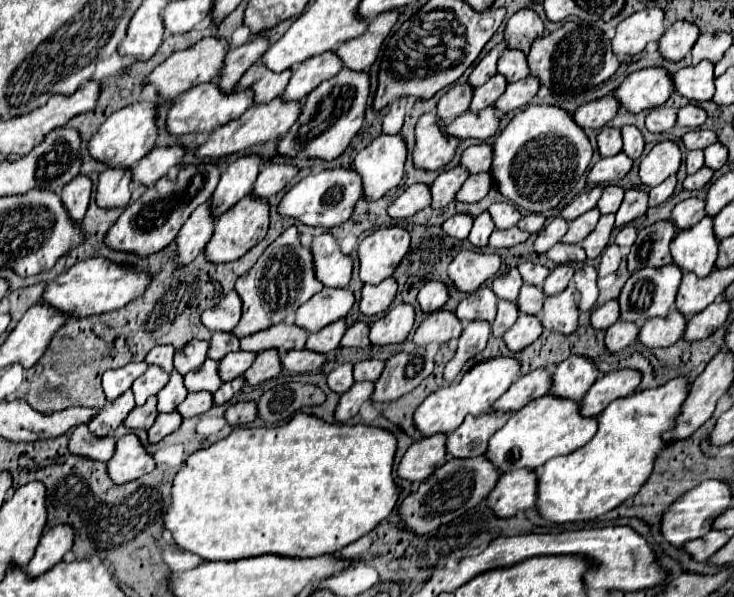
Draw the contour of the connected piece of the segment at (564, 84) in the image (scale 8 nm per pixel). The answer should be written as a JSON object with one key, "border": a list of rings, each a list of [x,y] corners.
{"border":[[[566,21],[556,31],[538,37],[528,53],[528,63],[530,73],[536,75],[542,85],[550,87],[556,95],[576,95],[590,87],[596,87],[612,77],[620,67],[620,59],[612,51],[610,39],[602,33],[602,29],[578,25],[574,21]]]}

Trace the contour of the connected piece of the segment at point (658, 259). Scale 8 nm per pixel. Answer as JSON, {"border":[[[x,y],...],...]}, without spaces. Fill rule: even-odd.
{"border":[[[670,219],[640,229],[636,243],[628,253],[628,269],[634,273],[642,267],[662,267],[672,263],[670,241],[676,231],[678,229]]]}

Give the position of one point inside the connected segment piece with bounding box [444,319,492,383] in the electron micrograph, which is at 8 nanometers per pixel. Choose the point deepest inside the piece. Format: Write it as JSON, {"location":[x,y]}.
{"location":[475,336]}

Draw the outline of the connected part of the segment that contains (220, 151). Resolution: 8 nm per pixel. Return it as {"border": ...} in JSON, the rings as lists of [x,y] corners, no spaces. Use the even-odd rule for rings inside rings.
{"border":[[[276,97],[270,103],[254,103],[250,109],[246,109],[246,113],[240,119],[234,119],[234,121],[222,125],[216,133],[212,133],[212,137],[204,145],[198,147],[196,155],[220,159],[220,157],[226,157],[230,153],[238,153],[246,147],[252,147],[256,143],[276,141],[280,135],[288,133],[288,129],[296,121],[296,117],[300,117],[300,111],[302,111],[300,101],[282,101],[280,97]]]}

